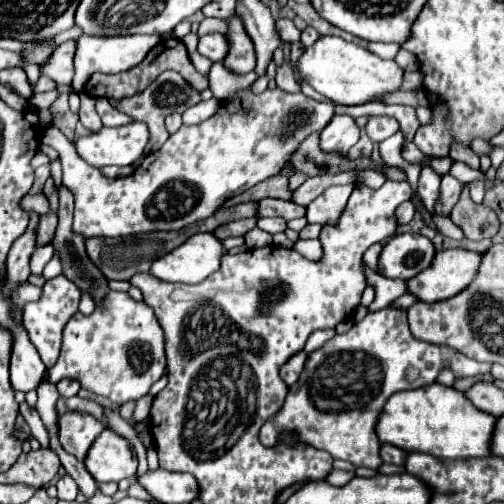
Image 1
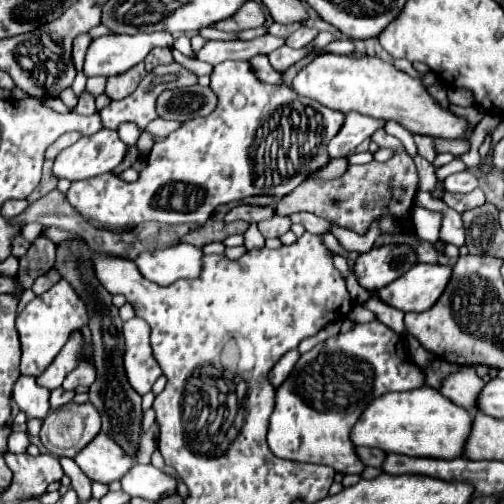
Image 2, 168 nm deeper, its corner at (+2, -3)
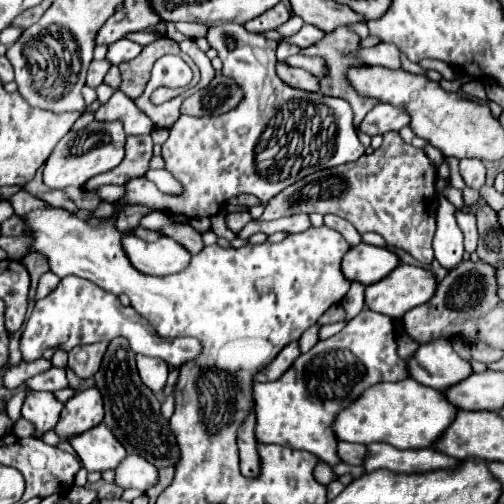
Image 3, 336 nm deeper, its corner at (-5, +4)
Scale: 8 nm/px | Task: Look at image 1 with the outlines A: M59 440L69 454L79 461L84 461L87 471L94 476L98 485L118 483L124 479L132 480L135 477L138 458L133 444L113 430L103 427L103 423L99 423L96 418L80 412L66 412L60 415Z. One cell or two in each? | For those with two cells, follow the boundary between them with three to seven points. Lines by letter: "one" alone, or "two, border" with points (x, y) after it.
A: two, border (104, 427), (90, 446), (85, 460)

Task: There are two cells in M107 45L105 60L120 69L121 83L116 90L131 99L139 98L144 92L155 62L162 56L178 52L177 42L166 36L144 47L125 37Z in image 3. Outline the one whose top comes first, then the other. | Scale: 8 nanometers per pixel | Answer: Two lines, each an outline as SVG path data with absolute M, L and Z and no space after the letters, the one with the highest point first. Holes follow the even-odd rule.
M162 36L158 41L144 46L139 56L118 65L121 83L116 90L124 93L128 98L139 98L145 90L146 83L149 82L155 62L162 56L175 55L177 52L177 42L166 36Z
M125 37L107 45L108 51L105 60L111 62L111 65L120 65L122 62L133 60L133 58L140 55L143 49L143 46L140 46L138 42L132 42L132 40Z

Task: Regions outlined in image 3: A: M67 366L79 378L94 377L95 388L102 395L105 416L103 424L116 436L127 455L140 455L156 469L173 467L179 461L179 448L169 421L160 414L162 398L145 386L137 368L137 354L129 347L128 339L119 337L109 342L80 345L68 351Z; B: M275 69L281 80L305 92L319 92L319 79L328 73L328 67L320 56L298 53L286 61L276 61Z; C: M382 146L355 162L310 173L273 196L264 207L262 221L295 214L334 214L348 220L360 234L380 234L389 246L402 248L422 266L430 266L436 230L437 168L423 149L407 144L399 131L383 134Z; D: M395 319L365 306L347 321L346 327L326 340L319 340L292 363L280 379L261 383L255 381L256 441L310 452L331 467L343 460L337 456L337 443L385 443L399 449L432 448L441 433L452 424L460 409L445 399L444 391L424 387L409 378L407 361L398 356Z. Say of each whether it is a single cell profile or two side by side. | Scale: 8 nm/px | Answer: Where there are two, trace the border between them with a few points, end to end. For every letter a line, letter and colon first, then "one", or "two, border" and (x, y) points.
A: two, border (109, 343), (101, 360), (94, 376)
B: two, border (285, 62), (310, 71), (319, 78)
C: one
D: two, border (408, 377), (398, 381), (375, 383), (345, 408), (332, 424), (338, 441)

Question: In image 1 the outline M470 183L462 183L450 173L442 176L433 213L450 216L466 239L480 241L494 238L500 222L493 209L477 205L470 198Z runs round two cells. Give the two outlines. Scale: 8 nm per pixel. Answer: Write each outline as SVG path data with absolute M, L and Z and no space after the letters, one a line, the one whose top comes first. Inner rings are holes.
M450 173L442 176L439 188L438 200L434 207L433 213L441 216L450 216L456 202L459 201L460 194L463 191L464 183L459 182Z
M464 183L459 201L456 202L450 218L459 226L466 239L480 241L494 238L500 222L493 209L477 205L470 198L470 183Z

